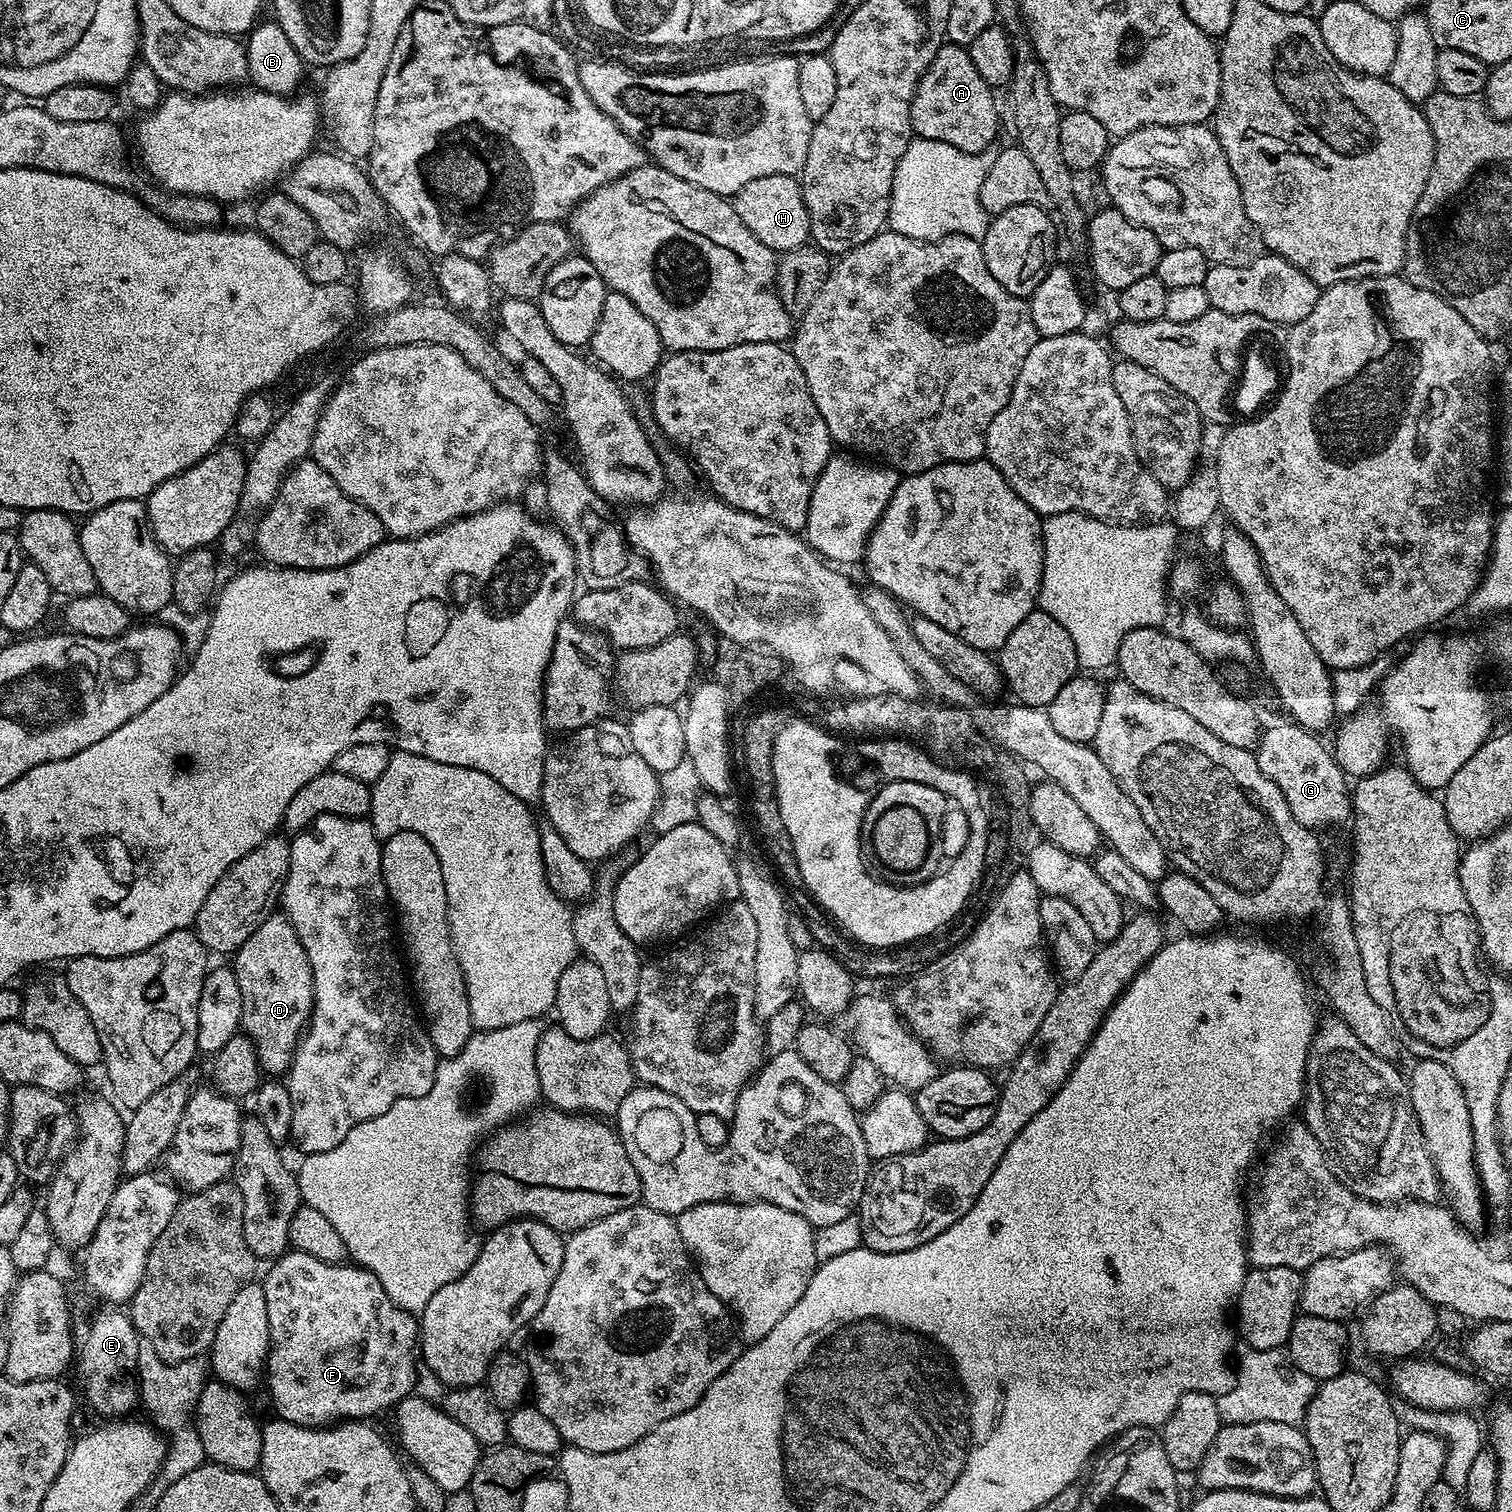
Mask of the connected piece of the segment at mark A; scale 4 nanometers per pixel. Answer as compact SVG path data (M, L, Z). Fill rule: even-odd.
M944 44L937 49L911 100L912 131L919 139L946 142L964 153L987 151L998 132L995 91L983 81L963 45Z

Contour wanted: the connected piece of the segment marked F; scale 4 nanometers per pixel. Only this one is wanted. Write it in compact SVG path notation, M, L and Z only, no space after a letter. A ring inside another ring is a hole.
M295 1250L285 1251L284 1255L277 1256L271 1261L272 1269L269 1270L265 1276L262 1276L262 1283L264 1285L264 1293L266 1294L266 1318L270 1322L270 1343L268 1343L268 1358L266 1361L266 1388L268 1384L268 1392L272 1395L272 1404L276 1407L275 1415L279 1419L290 1422L291 1424L297 1424L303 1428L328 1428L329 1426L339 1425L341 1422L364 1422L369 1418L368 1416L376 1416L379 1412L395 1409L396 1405L400 1401L404 1400L415 1389L416 1377L418 1375L418 1369L416 1369L416 1360L418 1364L418 1320L411 1312L407 1312L405 1308L399 1308L399 1306L393 1302L390 1298L390 1294L386 1294L386 1290L382 1290L382 1282L378 1282L378 1278L370 1270L361 1268L359 1264L355 1262L341 1262L338 1264L331 1264L330 1262L322 1262L322 1258L314 1258L314 1254L306 1254L305 1252L298 1252Z

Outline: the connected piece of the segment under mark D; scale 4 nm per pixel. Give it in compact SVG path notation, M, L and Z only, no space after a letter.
M271 914L234 953L238 990L242 990L243 1035L254 1042L261 1073L280 1078L292 1067L296 1047L312 1018L312 967L295 926L283 914Z

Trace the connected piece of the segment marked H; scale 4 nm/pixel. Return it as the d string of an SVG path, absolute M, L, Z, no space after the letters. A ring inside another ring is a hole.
M770 174L770 178L754 178L754 182L746 182L746 186L742 186L742 190L731 197L730 203L738 218L742 218L746 230L750 230L758 242L773 252L783 254L791 248L802 248L809 243L812 234L810 214L806 210L800 181L796 176Z

